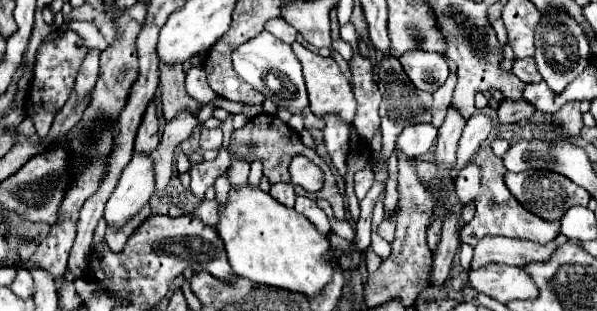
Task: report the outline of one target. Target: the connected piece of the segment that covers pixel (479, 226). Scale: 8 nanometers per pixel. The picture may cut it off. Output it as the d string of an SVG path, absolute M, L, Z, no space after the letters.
M483 147L477 151L473 163L479 167L481 171L481 189L475 197L475 205L477 205L477 213L475 217L463 227L461 231L461 241L475 247L475 241L481 239L481 237L487 237L487 235L501 235L501 237L513 237L513 239L527 239L527 241L533 241L533 243L549 243L553 241L557 235L559 235L559 221L555 223L549 223L549 221L543 221L541 217L535 217L533 213L529 213L527 209L519 207L517 201L513 199L513 195L509 193L509 189L505 187L505 181L503 181L503 175L505 175L505 165L503 165L503 159L497 157L493 153L491 147Z

